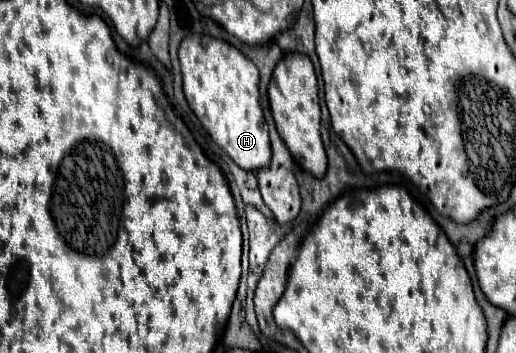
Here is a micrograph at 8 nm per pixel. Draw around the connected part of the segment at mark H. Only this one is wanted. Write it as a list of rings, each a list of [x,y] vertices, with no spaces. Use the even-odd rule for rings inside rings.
[[[188,36],[182,40],[178,58],[184,76],[184,96],[210,138],[242,170],[256,172],[268,168],[272,150],[260,106],[258,68],[232,44],[218,38],[210,40],[208,36]]]

